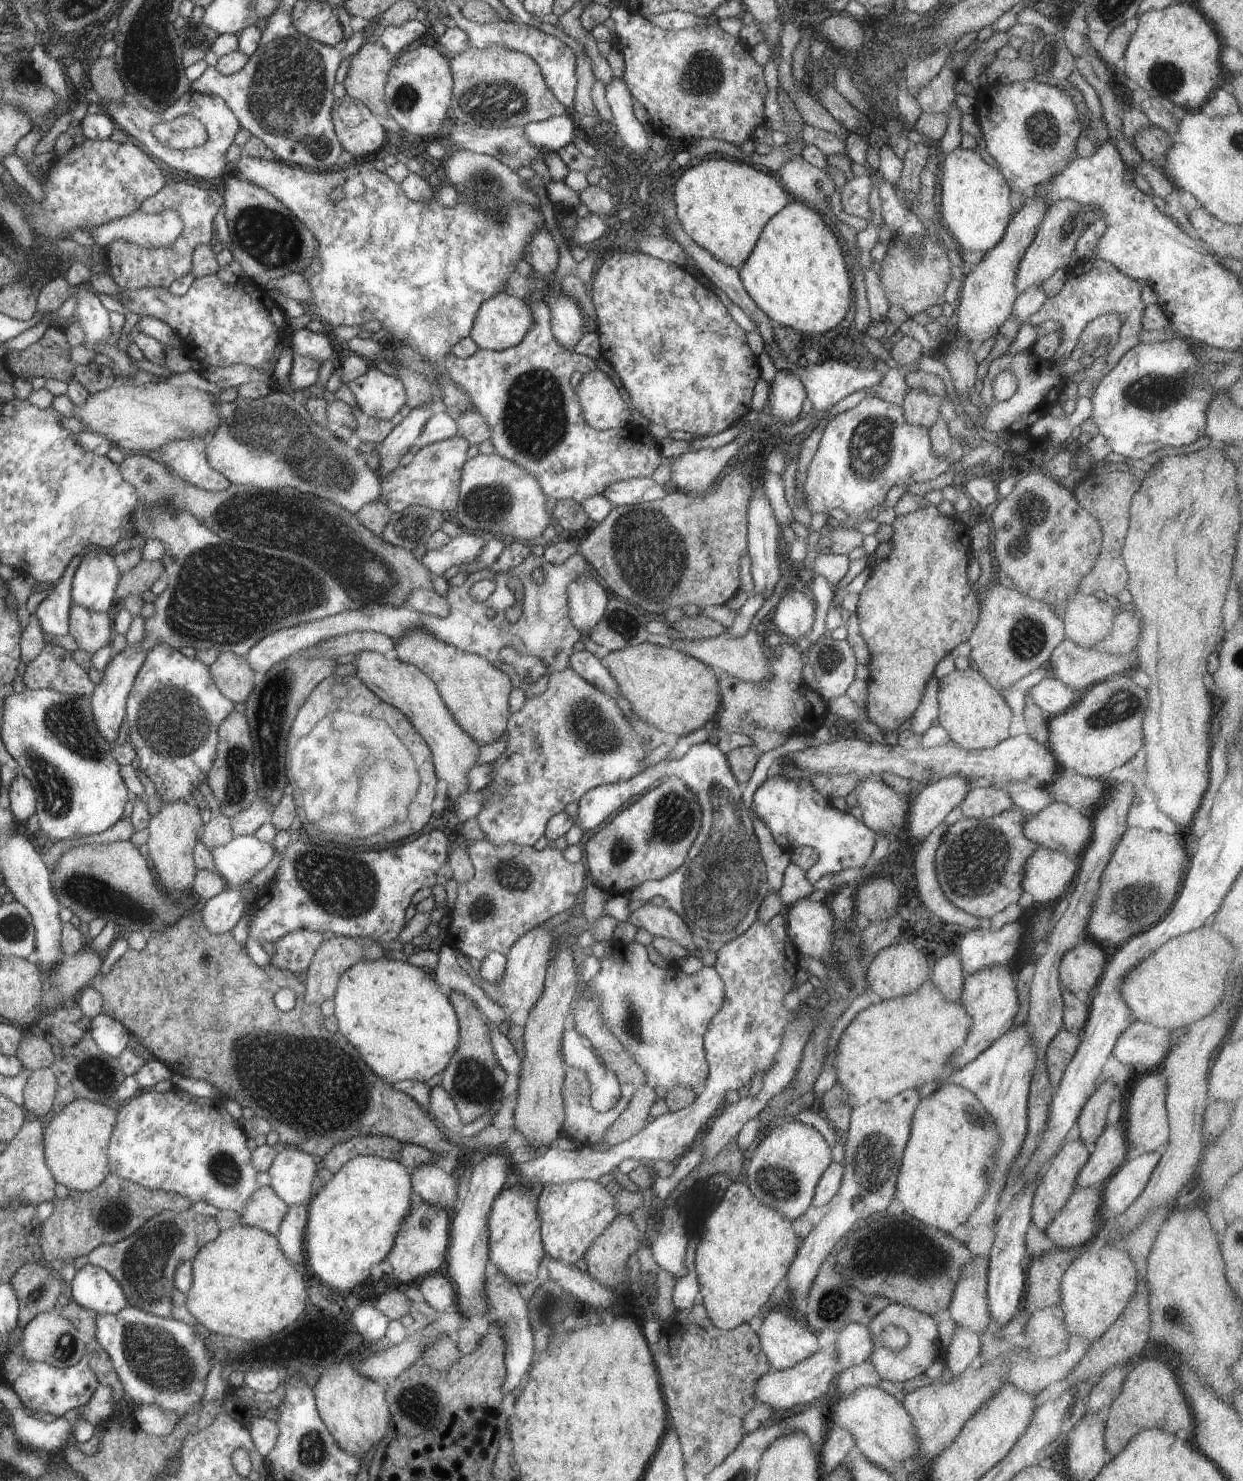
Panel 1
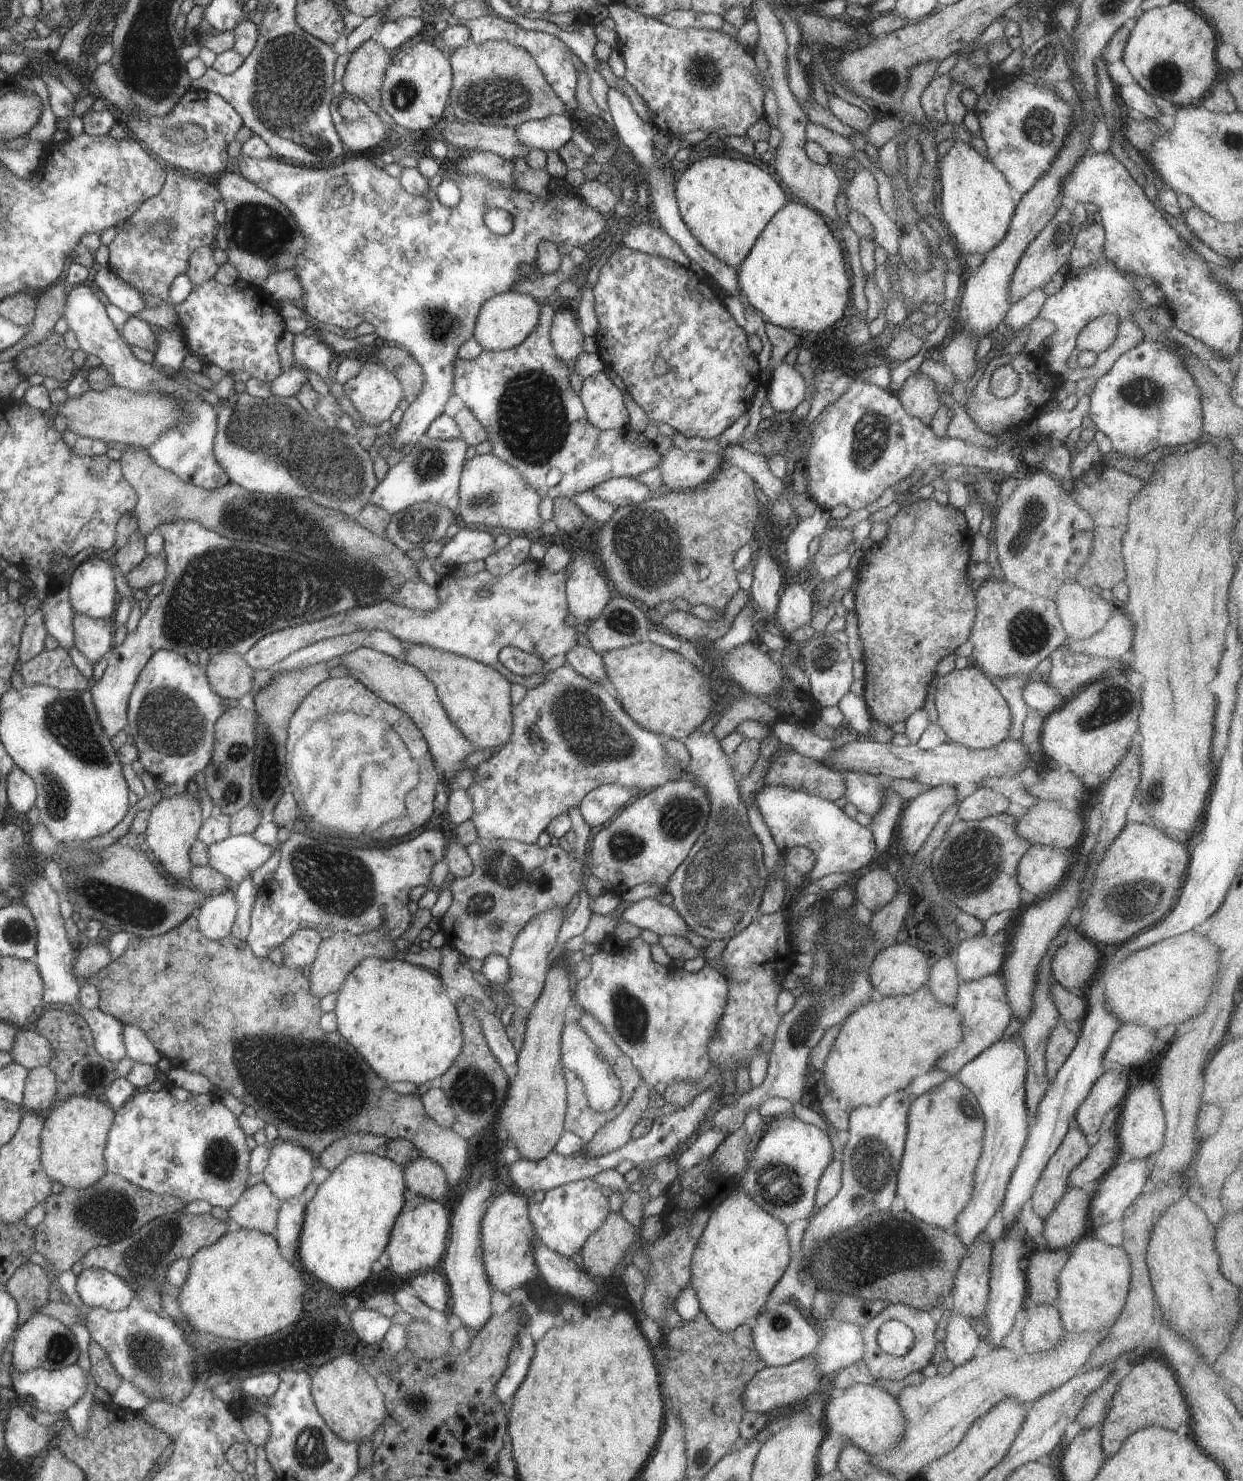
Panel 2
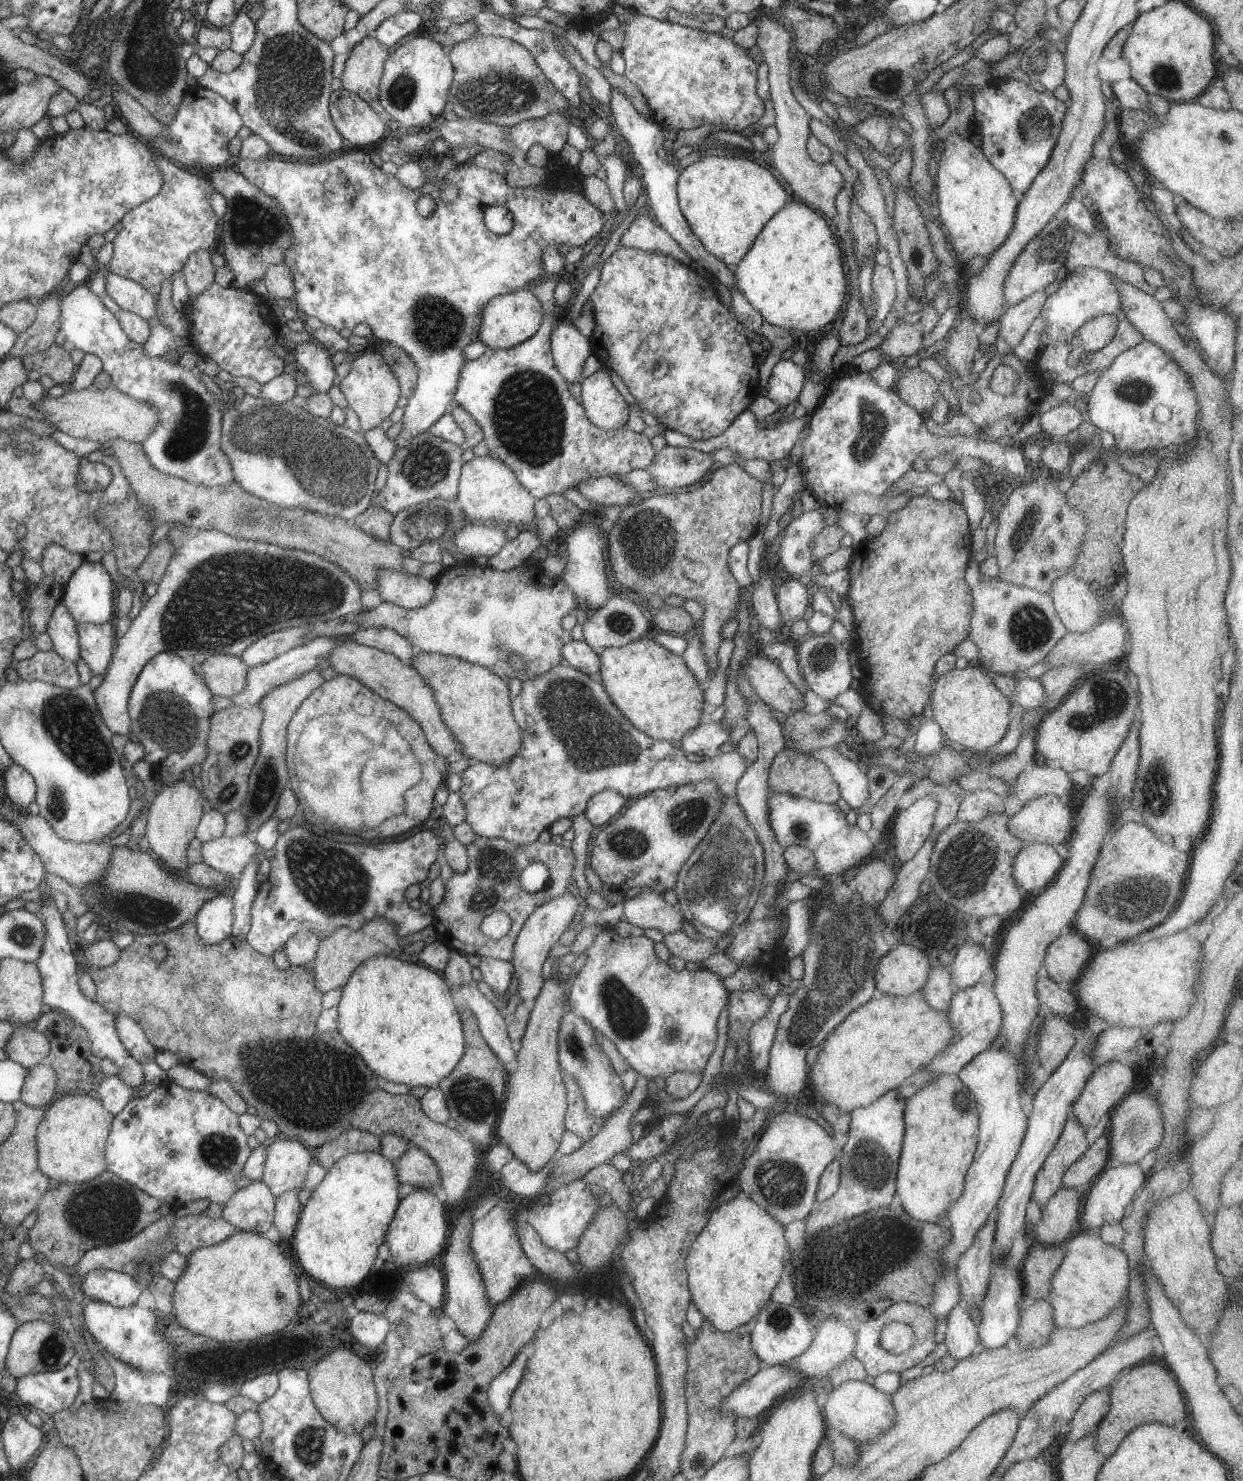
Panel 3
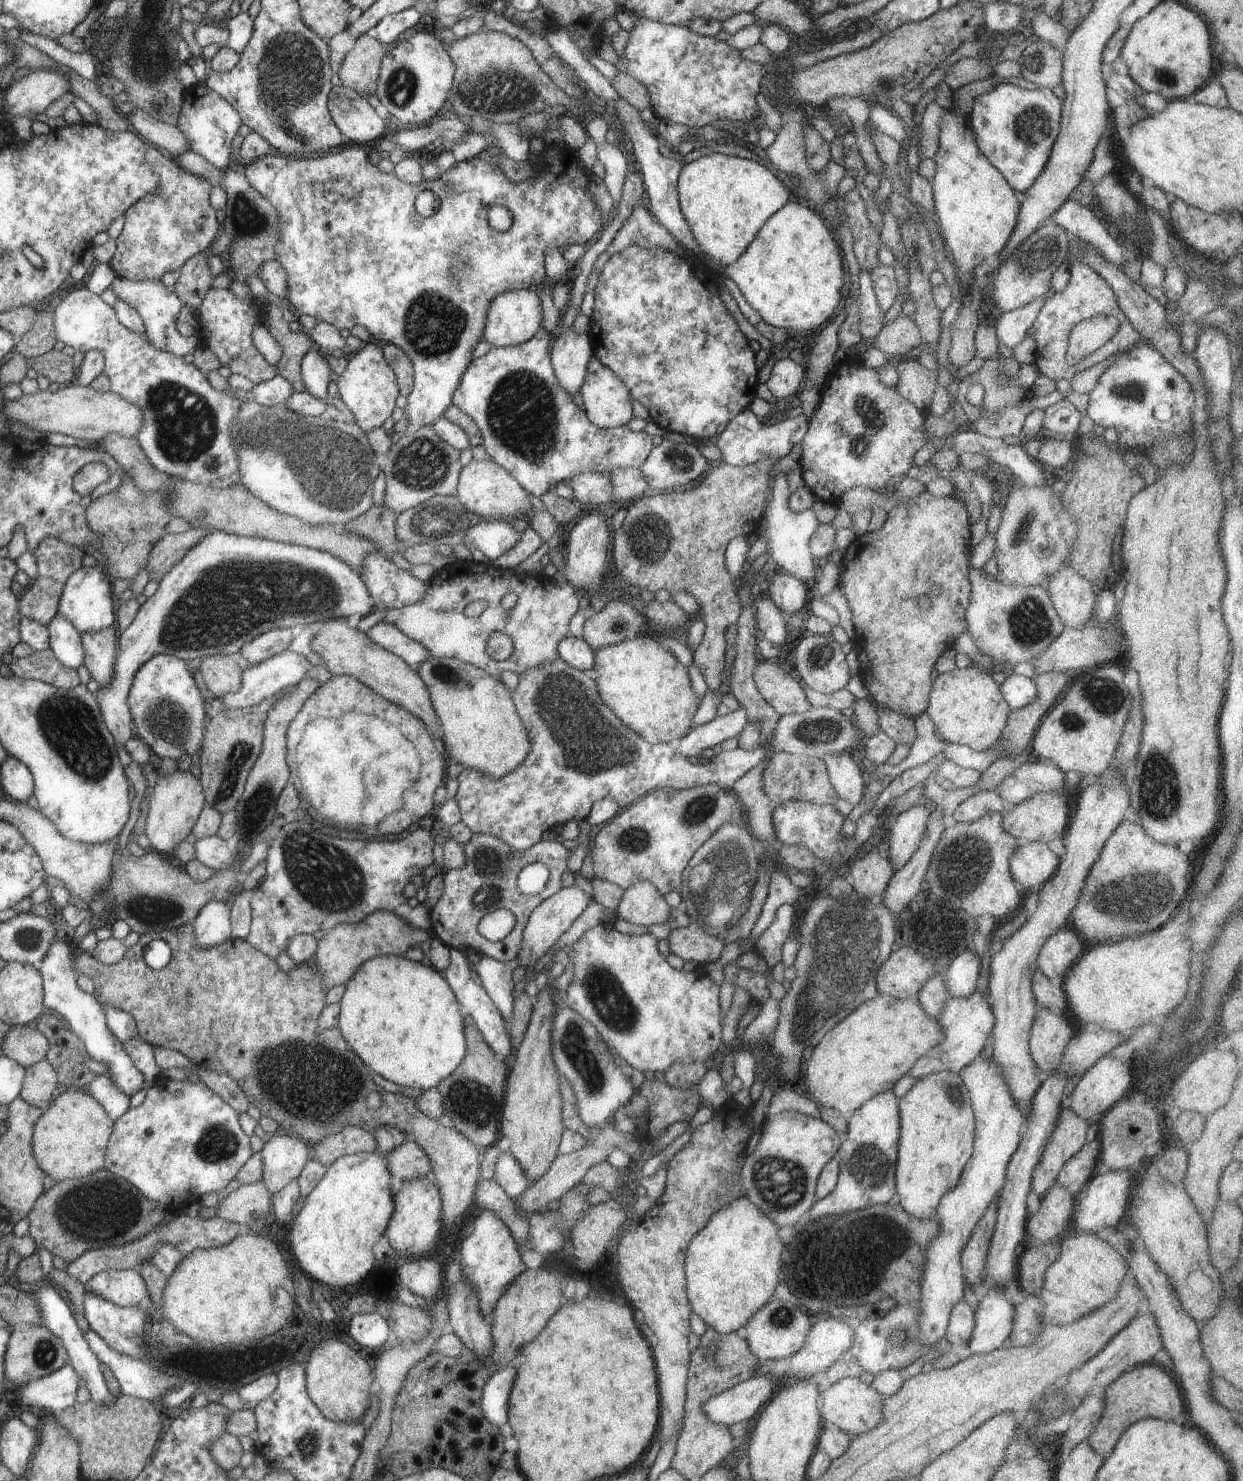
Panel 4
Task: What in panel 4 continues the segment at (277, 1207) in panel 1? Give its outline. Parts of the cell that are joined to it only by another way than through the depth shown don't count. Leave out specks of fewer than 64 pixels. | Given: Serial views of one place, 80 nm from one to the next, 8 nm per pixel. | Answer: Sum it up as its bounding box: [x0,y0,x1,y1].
[217,1182,274,1234]

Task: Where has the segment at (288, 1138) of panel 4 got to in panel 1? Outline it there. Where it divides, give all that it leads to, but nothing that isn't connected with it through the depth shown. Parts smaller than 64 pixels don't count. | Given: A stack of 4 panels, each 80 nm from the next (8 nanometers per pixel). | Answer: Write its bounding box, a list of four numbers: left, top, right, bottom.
[268,1146,316,1206]

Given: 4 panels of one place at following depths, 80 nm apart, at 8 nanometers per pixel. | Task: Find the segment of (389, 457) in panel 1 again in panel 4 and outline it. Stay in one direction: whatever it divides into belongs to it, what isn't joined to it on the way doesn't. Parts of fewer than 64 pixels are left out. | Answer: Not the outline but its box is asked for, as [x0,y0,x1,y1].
[239,144,606,426]

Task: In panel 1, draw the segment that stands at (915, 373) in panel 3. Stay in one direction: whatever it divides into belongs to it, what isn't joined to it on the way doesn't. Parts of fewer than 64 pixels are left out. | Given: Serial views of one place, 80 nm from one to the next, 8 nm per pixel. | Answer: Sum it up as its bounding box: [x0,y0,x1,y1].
[902,386,940,431]

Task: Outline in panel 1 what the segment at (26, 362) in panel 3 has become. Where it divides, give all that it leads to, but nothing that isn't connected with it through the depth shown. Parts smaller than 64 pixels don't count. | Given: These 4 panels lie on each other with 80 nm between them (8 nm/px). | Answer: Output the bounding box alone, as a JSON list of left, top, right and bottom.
[3,323,76,382]

